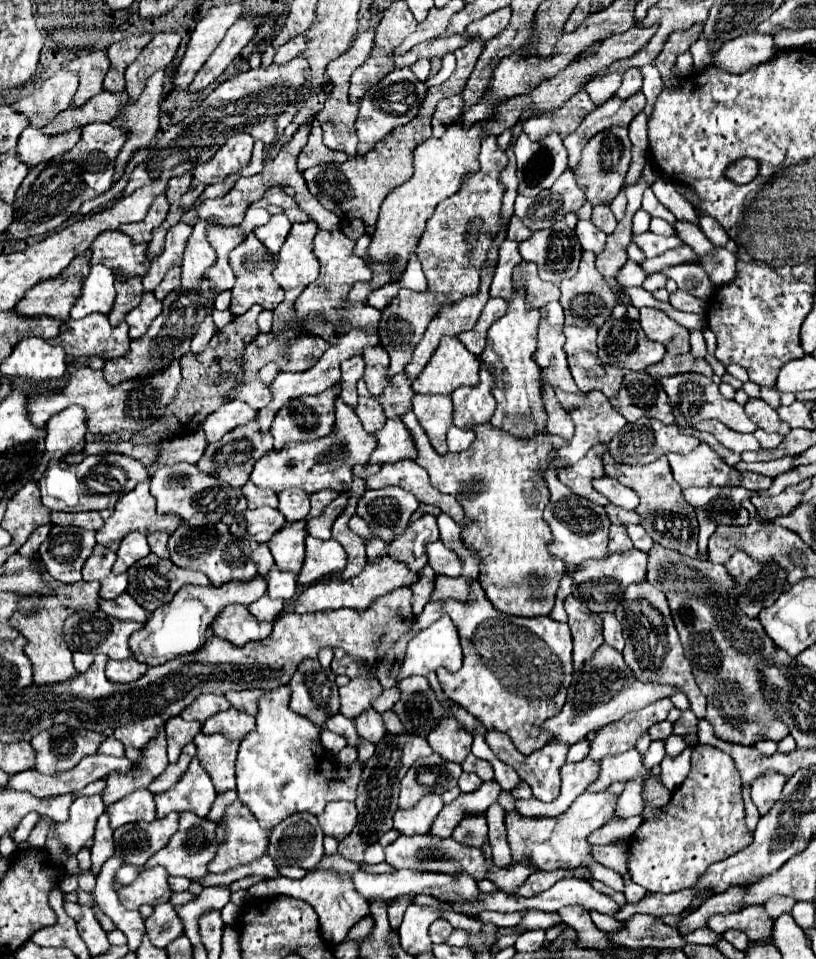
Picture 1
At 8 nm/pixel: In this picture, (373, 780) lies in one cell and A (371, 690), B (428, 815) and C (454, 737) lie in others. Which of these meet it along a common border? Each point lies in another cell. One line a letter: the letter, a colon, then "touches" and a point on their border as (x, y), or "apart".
A: apart
B: touches (392, 818)
C: touches (429, 745)

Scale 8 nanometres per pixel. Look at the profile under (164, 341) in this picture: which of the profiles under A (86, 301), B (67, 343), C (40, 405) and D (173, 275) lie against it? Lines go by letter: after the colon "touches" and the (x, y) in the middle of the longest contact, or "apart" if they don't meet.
A: apart
B: touches (122, 355)
C: touches (136, 376)
D: touches (178, 285)

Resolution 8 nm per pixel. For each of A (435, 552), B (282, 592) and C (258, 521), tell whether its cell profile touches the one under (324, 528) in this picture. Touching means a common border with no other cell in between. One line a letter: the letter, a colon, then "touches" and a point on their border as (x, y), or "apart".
A: apart
B: apart
C: apart

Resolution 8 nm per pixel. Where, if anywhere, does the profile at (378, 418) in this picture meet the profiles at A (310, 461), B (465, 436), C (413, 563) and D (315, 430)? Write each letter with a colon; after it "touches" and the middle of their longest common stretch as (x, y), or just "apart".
A: touches (361, 422)
B: apart
C: apart
D: apart

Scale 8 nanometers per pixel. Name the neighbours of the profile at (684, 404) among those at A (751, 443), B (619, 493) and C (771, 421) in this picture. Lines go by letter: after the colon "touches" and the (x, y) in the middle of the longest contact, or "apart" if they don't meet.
A: touches (724, 424)
B: apart
C: touches (750, 417)

